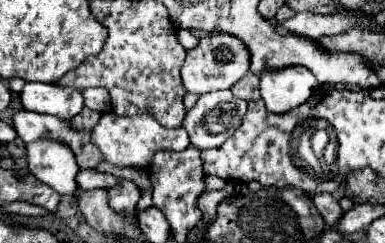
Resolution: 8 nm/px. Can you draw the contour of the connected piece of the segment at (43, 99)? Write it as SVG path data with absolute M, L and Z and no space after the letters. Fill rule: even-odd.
M28 82L20 94L20 100L26 110L52 114L62 120L74 118L84 108L84 96L80 90L46 82Z

